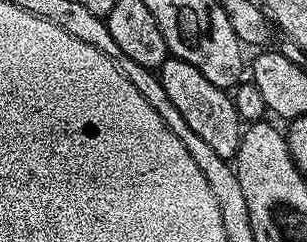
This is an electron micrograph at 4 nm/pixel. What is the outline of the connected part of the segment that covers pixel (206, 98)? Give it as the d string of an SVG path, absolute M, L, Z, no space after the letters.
M168 55L159 65L157 75L161 86L165 86L165 94L169 94L169 102L173 102L181 118L189 122L189 130L193 130L193 134L202 138L216 154L221 154L221 158L234 161L244 130L234 99L224 89L213 86L197 66L189 66L189 62L173 55Z

